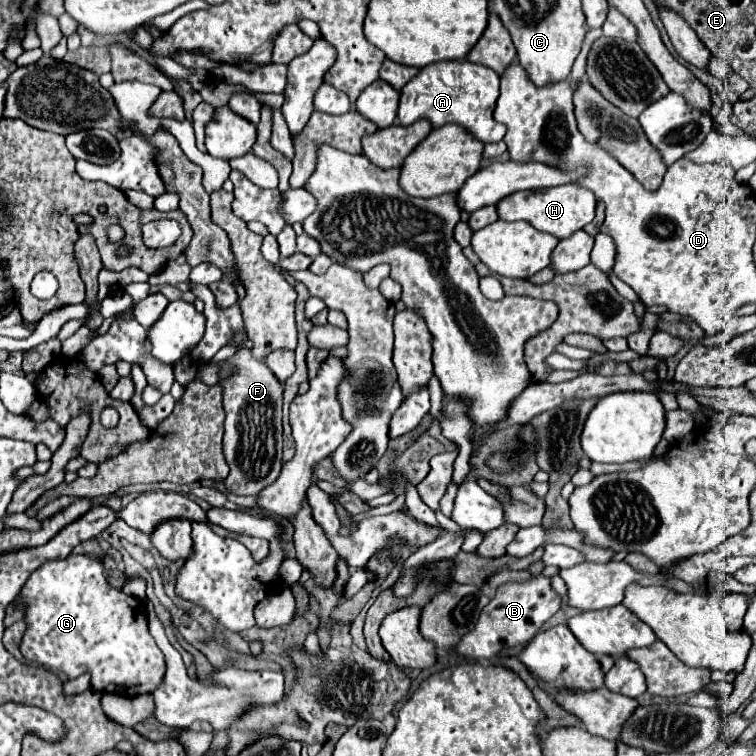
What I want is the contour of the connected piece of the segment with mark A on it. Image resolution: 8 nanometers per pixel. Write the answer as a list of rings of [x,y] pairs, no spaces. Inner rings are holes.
[[[467,59],[441,61],[423,67],[403,89],[397,121],[401,125],[411,125],[417,119],[429,119],[433,127],[445,123],[457,123],[471,131],[483,143],[497,143],[505,135],[505,125],[493,119],[495,101],[499,97],[499,75],[483,65],[471,63]]]

